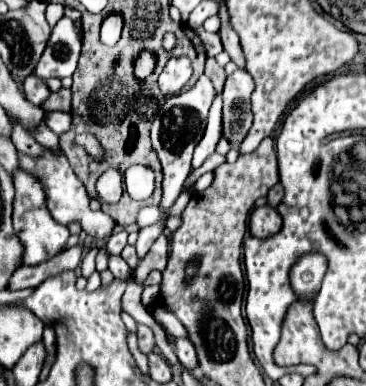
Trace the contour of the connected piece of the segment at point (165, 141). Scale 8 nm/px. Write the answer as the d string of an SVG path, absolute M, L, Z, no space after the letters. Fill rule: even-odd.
M203 74L191 90L171 96L159 108L159 112L155 114L153 128L151 128L151 140L153 140L153 148L159 154L159 160L163 164L163 198L161 198L161 204L159 204L161 220L157 224L153 224L153 226L147 226L147 228L139 230L139 250L137 250L139 258L143 258L149 252L151 244L163 234L165 222L169 218L169 210L175 204L175 200L179 198L179 194L183 192L183 184L185 184L185 180L187 180L187 176L191 172L193 148L197 146L197 142L201 140L201 136L205 132L207 114L209 114L209 108L211 108L215 96L217 96L217 92L215 92L211 80Z

